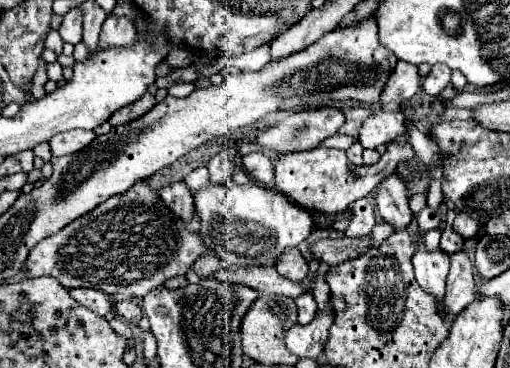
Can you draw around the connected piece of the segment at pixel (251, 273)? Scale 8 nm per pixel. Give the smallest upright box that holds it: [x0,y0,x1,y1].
[232,268,308,298]

